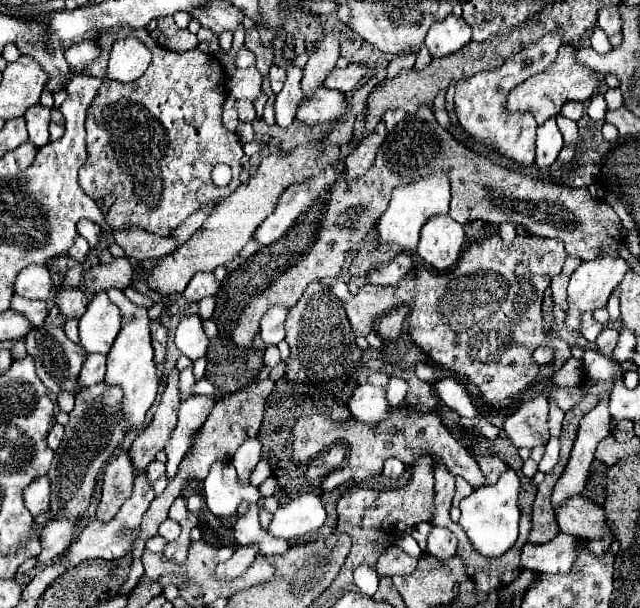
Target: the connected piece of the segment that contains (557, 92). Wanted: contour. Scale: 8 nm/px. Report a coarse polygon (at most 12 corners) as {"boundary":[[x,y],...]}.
{"boundary":[[562,47],[548,71],[508,95],[508,111],[542,125],[564,101],[588,101],[602,79]]}

